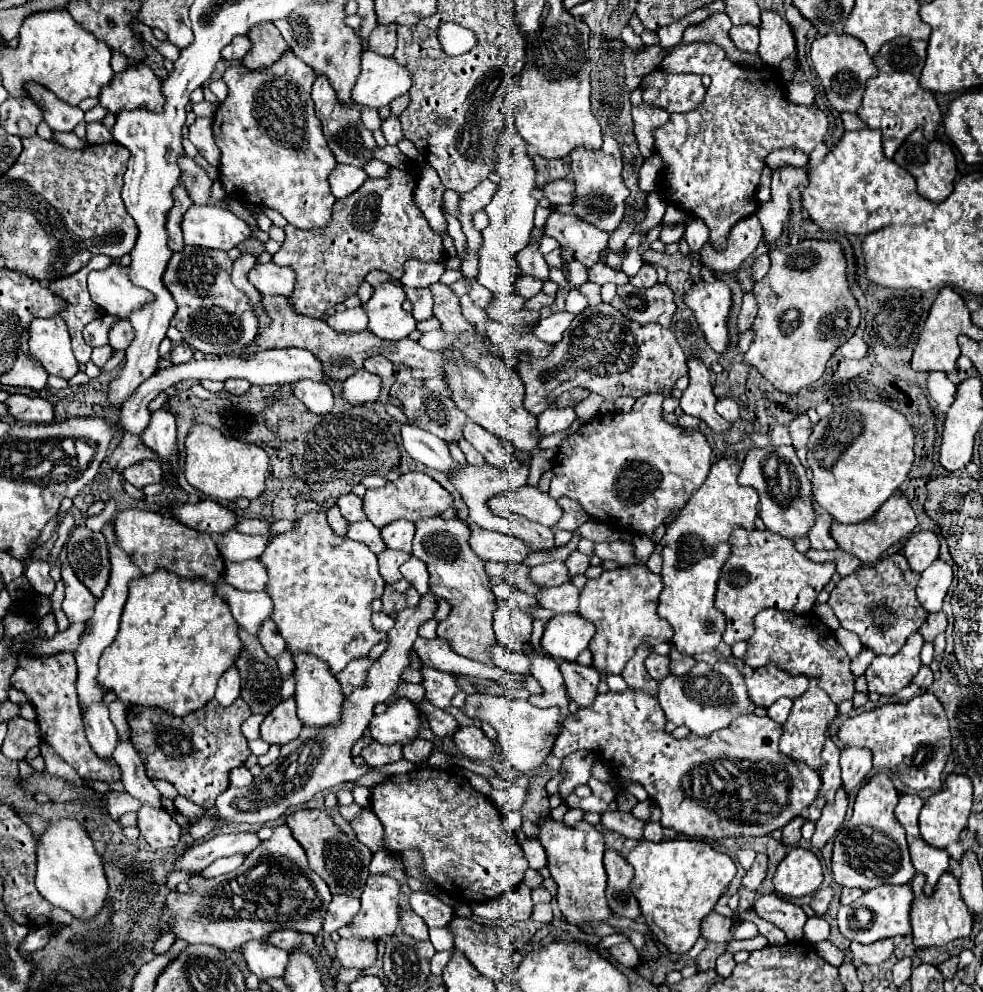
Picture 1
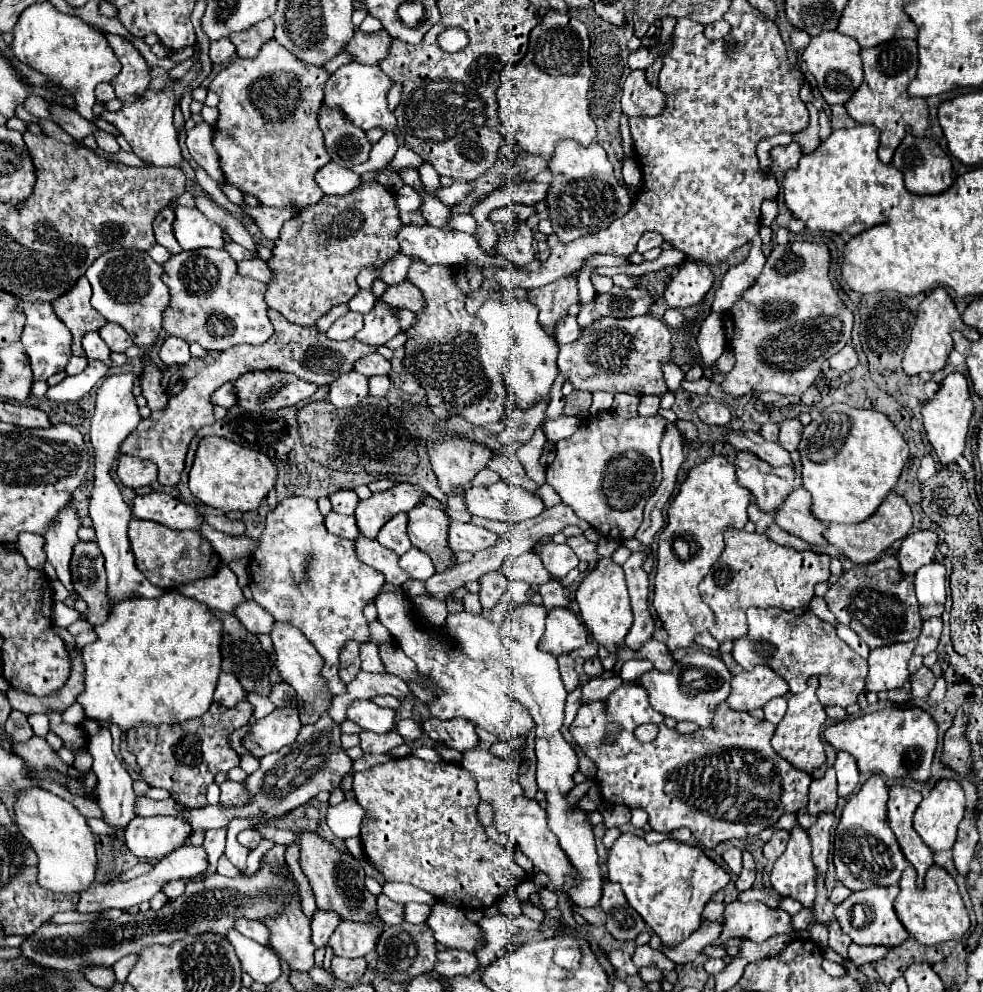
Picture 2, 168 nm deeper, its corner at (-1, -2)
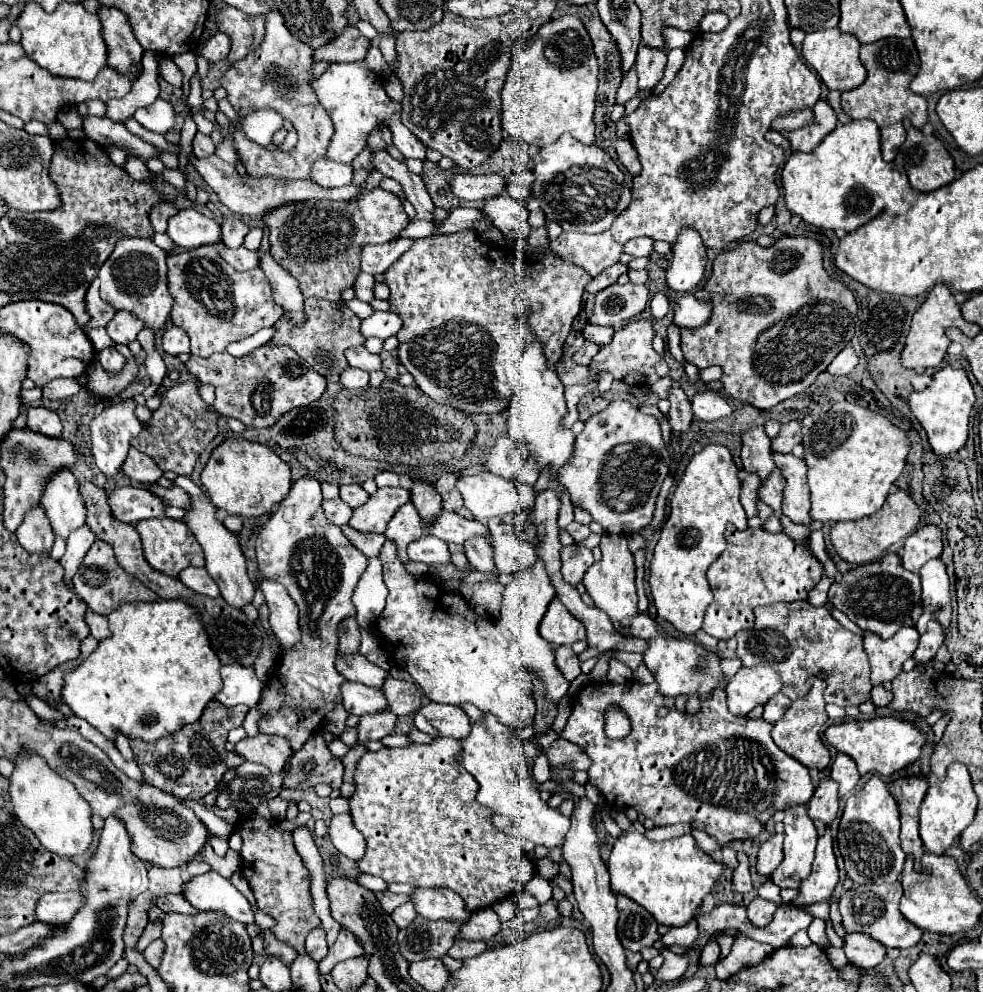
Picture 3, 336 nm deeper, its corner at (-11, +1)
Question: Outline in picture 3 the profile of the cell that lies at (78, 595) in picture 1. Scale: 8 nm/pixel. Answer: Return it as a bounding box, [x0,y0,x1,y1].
[41,470,87,540]

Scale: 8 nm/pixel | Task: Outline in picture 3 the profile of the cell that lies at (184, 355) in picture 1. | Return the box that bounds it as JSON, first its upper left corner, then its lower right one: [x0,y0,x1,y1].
[163,326,191,356]

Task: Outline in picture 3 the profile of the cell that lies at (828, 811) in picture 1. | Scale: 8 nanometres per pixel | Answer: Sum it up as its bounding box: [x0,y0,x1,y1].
[793,826,839,906]

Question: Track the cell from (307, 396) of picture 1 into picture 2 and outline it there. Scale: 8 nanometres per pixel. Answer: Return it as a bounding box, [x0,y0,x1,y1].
[235,369,315,411]

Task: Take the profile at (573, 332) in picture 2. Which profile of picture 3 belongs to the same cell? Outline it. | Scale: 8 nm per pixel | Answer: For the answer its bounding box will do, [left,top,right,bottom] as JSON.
[583,324,613,346]

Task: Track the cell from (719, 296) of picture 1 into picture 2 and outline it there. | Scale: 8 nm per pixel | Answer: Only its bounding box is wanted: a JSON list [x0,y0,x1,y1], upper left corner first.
[663,259,713,309]

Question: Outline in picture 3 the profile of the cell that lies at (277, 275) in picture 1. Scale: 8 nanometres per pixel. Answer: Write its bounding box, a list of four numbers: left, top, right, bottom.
[221,246,259,272]

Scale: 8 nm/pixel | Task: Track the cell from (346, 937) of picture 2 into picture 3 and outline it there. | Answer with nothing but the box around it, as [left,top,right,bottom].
[319,930,363,974]

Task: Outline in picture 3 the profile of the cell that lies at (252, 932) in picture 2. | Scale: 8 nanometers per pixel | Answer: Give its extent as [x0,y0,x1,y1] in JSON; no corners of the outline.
[183,870,255,926]

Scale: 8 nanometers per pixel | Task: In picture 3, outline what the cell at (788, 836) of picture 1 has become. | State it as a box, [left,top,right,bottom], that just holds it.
[757,834,783,876]

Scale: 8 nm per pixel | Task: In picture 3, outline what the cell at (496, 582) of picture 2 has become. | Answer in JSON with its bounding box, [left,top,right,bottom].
[465,538,499,582]

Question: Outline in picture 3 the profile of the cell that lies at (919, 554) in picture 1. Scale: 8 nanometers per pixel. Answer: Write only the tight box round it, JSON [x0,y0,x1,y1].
[903,524,943,572]

